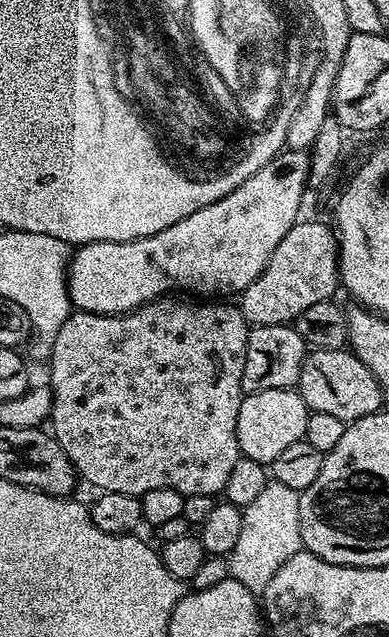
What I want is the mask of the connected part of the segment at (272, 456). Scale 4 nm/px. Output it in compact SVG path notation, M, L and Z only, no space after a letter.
M269 389L245 394L236 419L239 454L269 466L276 459L276 455L280 455L291 443L305 438L310 414L304 399L294 389Z

